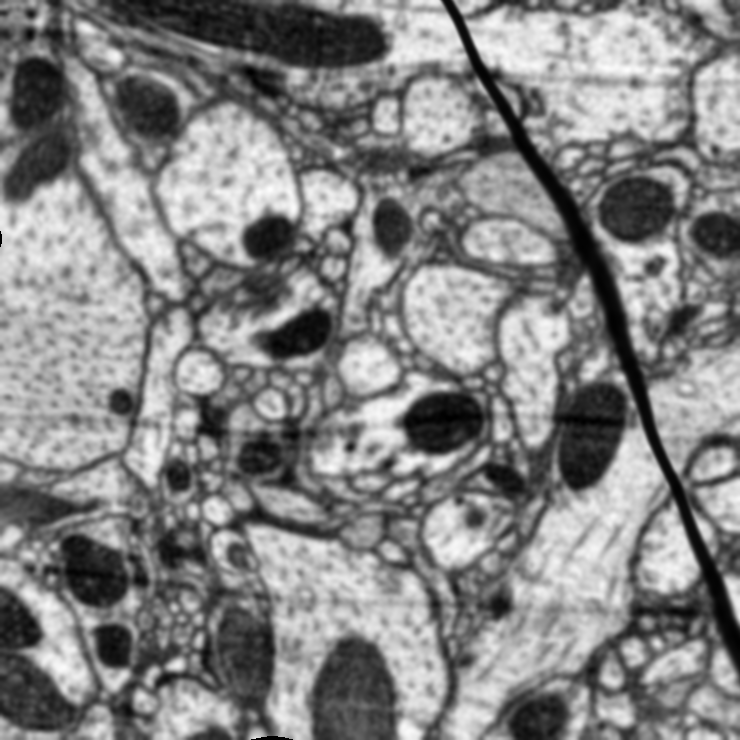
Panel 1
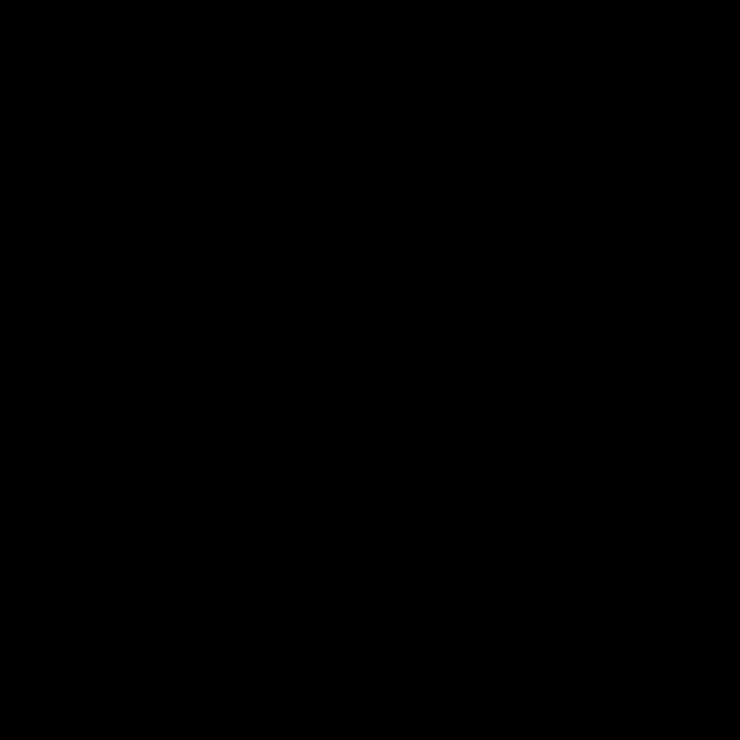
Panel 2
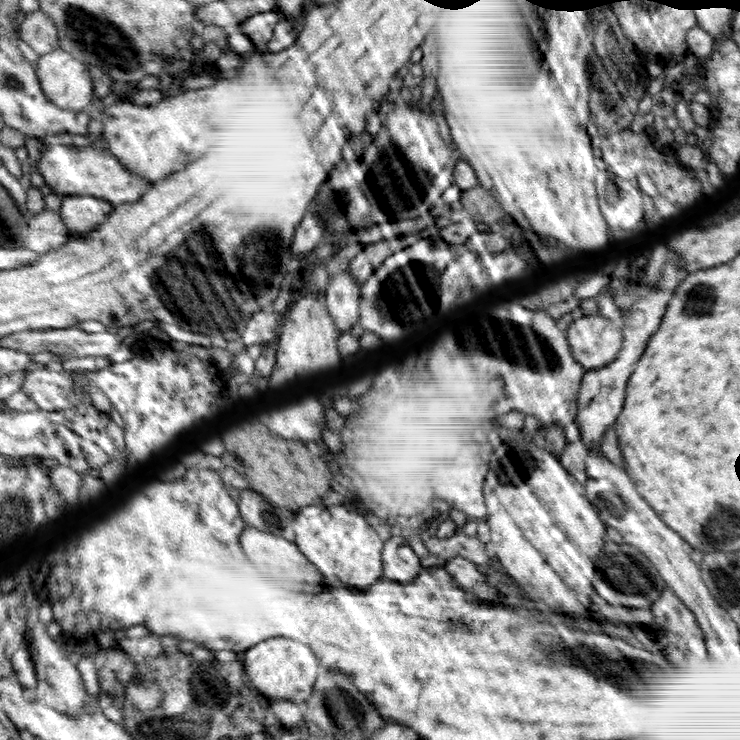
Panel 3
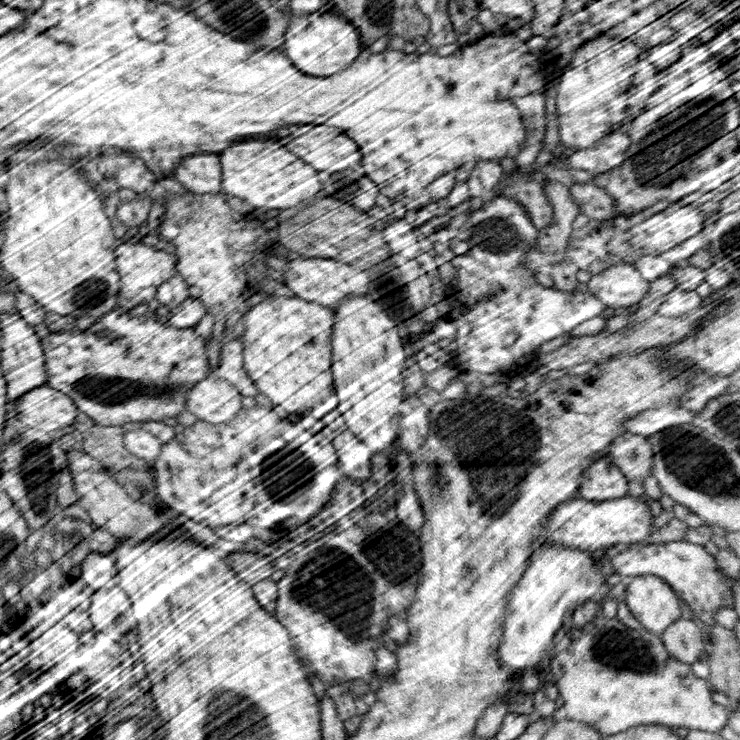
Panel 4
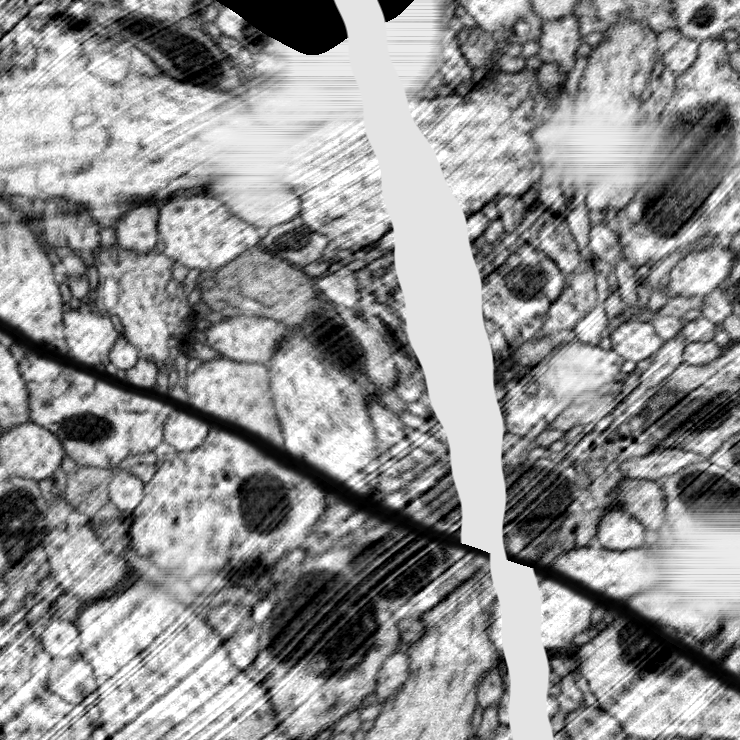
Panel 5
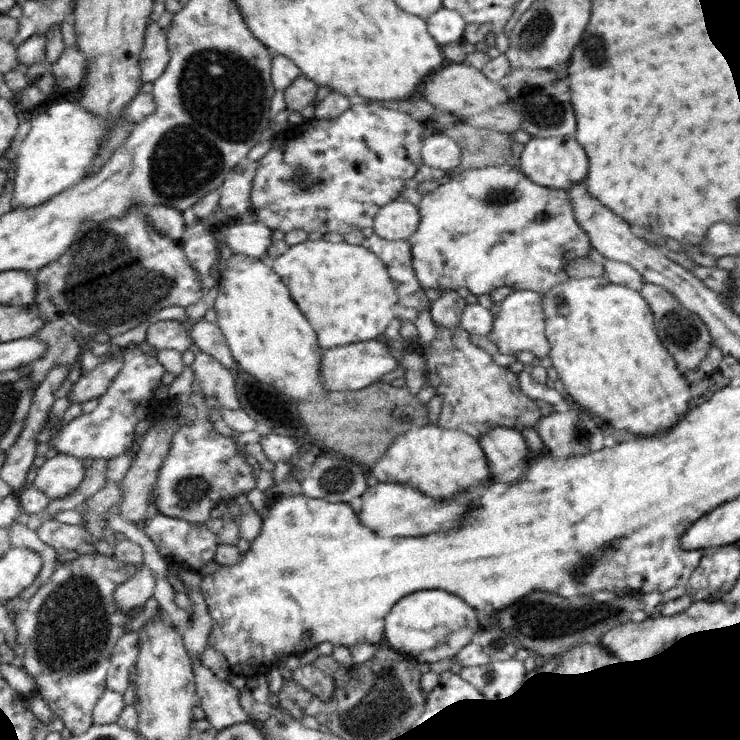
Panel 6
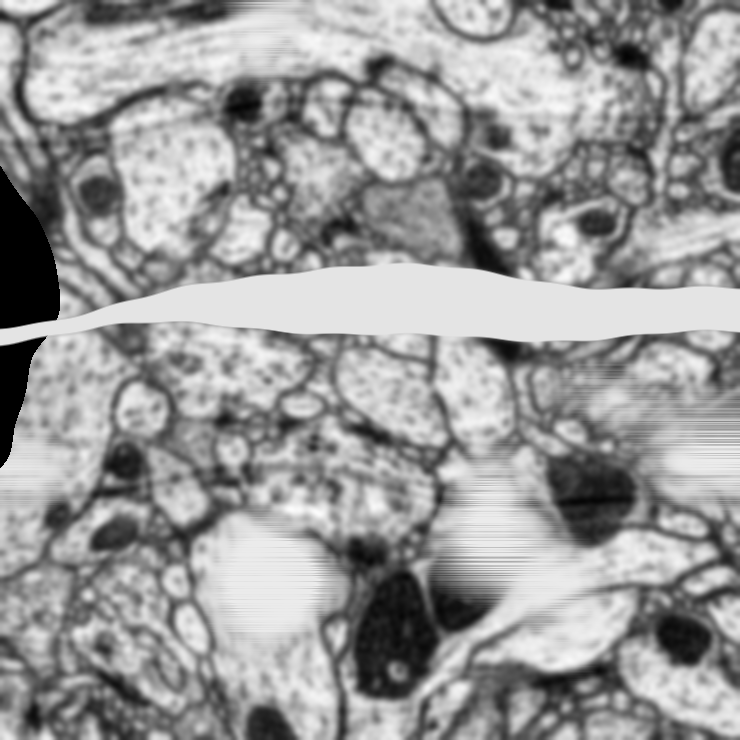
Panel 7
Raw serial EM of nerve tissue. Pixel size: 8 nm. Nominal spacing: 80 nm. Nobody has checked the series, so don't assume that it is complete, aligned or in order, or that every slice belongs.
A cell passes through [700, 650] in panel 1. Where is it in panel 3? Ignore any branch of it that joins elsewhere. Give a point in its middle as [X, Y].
[228, 11]

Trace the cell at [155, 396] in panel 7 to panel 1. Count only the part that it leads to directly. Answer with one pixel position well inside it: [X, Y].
[199, 373]

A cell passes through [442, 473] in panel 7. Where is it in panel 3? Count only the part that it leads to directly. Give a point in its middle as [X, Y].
[342, 297]

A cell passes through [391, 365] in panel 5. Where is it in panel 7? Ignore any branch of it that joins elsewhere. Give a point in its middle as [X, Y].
[547, 385]

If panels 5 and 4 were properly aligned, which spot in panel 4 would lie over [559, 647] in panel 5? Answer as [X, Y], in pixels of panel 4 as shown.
[526, 667]

